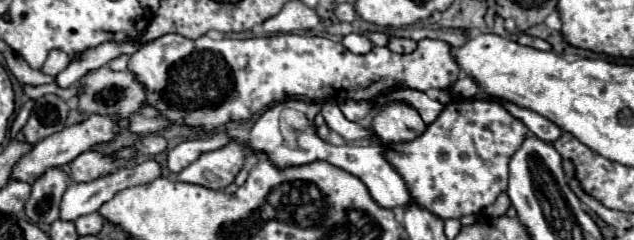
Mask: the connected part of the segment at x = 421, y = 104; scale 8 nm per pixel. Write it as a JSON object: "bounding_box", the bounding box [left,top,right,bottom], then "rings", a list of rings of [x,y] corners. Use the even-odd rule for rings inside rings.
{"bounding_box":[375,89,443,125],"rings":[[[399,89],[391,95],[379,97],[375,103],[387,103],[387,101],[405,101],[405,103],[413,105],[419,111],[419,115],[423,117],[425,125],[431,125],[443,111],[443,105],[439,101],[429,99],[425,93],[415,93],[415,89]]]}

